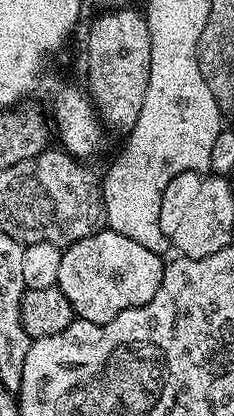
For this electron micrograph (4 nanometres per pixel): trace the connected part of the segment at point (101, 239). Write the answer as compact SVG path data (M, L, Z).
M101 230L63 249L58 287L70 300L79 319L105 324L122 310L146 306L146 302L158 294L164 266L161 253L138 246L138 242L126 238L126 234Z

